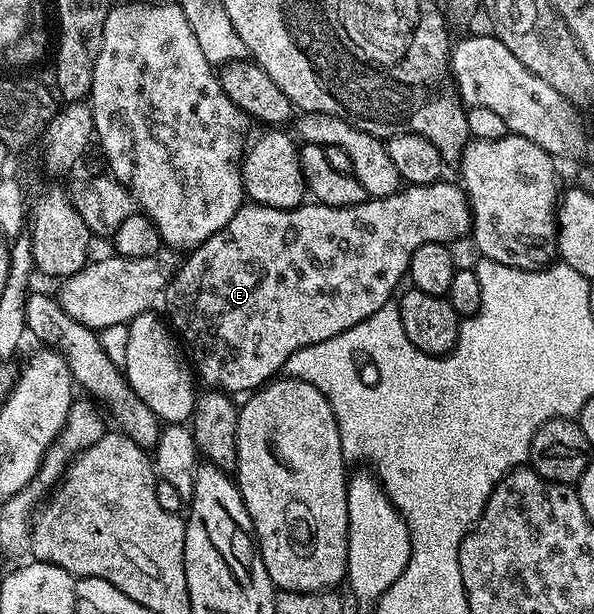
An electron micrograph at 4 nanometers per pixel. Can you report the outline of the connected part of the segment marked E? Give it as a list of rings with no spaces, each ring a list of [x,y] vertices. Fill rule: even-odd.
[[[444,183],[404,186],[392,196],[369,198],[363,200],[358,206],[349,208],[335,208],[315,202],[305,202],[299,208],[271,208],[265,204],[251,202],[241,204],[239,210],[234,214],[234,218],[230,218],[230,222],[226,226],[222,226],[222,230],[218,230],[218,234],[206,238],[206,242],[202,242],[187,253],[188,261],[185,264],[183,261],[177,267],[168,287],[164,289],[162,304],[168,307],[167,319],[170,321],[175,335],[182,338],[183,347],[194,365],[195,375],[201,381],[204,379],[208,383],[205,385],[212,390],[229,394],[251,393],[269,383],[283,369],[286,358],[290,358],[290,354],[311,344],[326,342],[326,338],[334,338],[334,334],[342,334],[346,330],[350,330],[350,326],[370,318],[370,314],[374,314],[374,310],[382,310],[382,306],[389,303],[393,299],[394,293],[401,287],[401,285],[399,286],[400,279],[403,281],[407,277],[410,258],[414,254],[414,250],[418,250],[418,246],[426,246],[430,242],[452,246],[455,245],[455,240],[460,240],[463,236],[465,239],[471,233],[472,207],[468,204],[468,195],[464,193],[464,189],[459,183]]]

